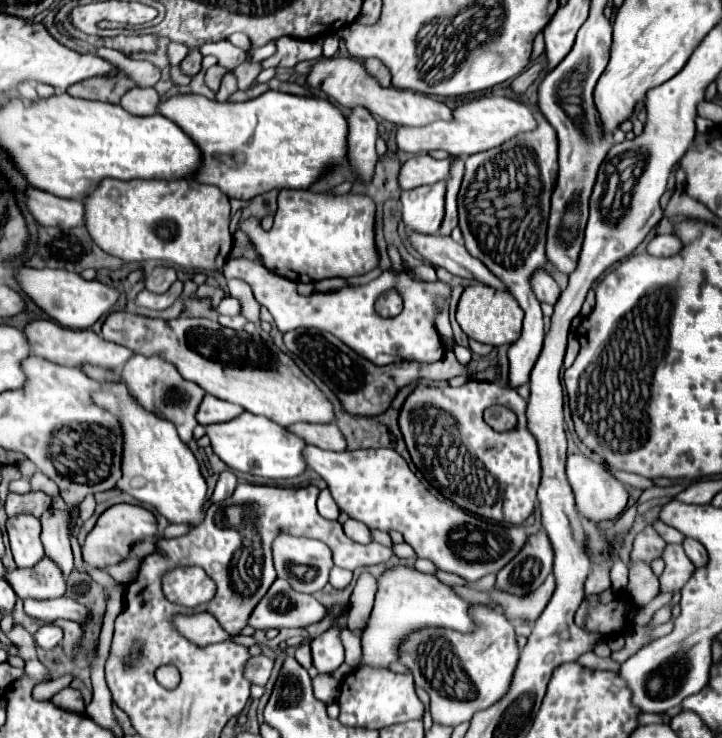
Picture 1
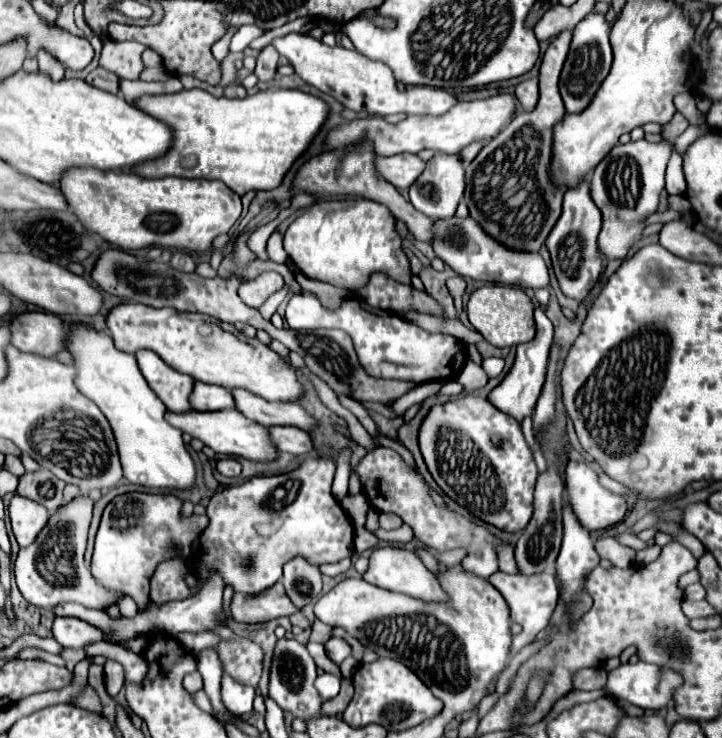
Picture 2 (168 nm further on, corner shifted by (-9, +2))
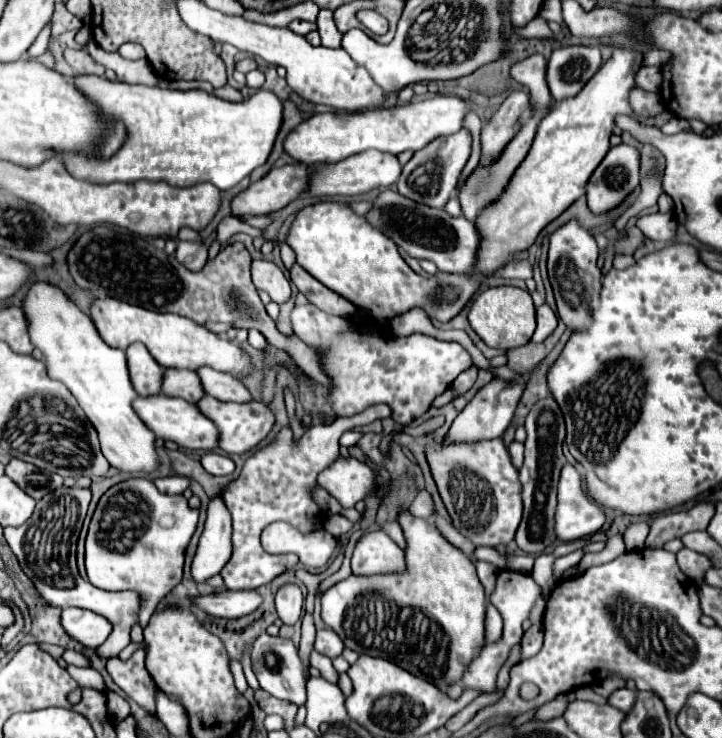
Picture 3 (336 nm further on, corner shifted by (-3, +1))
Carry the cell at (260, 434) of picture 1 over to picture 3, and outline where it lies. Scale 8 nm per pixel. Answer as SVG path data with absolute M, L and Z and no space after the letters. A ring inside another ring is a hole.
M137 397L133 403L133 409L137 409L137 415L145 421L145 425L165 441L175 441L181 447L187 449L205 449L205 451L215 451L219 449L219 431L215 423L205 417L195 403L181 401L175 397Z

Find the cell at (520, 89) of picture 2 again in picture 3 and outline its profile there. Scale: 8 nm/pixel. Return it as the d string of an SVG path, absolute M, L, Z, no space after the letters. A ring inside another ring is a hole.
M525 89L511 91L499 111L481 129L481 161L485 161L485 157L493 157L493 153L497 153L497 149L509 141L525 107L529 107L529 93Z

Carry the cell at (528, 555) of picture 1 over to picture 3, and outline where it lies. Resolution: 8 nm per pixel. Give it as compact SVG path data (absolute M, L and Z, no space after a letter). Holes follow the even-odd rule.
M541 399L533 405L533 409L527 415L525 421L527 429L527 441L525 441L525 463L519 471L521 483L523 483L523 519L515 535L515 543L525 553L543 553L547 547L557 543L555 533L555 507L557 507L557 483L559 473L563 465L567 465L567 459L563 455L563 441L565 441L565 421L557 407L557 403L551 399Z

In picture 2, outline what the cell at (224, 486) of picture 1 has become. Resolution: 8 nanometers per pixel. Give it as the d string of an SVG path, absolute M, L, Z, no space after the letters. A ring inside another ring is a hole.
M223 458L223 460L217 460L215 464L217 464L219 474L223 474L223 476L239 476L241 474L241 464L235 458Z

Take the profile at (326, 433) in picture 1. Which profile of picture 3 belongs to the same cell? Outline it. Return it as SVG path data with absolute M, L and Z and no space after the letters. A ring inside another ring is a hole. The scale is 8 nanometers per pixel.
M201 369L199 377L201 377L201 383L205 385L207 395L219 401L237 401L237 403L255 401L249 389L235 377L229 377L227 373L217 373L213 369Z

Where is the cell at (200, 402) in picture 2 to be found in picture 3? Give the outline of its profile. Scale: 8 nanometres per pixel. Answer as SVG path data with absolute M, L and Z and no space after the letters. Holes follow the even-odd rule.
M165 369L165 395L169 397L181 397L189 403L199 403L205 397L205 389L201 385L201 379L197 373L189 369Z

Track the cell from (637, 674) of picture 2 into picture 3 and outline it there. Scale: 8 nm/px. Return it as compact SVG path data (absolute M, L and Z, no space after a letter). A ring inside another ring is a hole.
M627 687L613 691L611 697L609 697L609 705L617 707L617 709L621 709L621 711L625 711L625 713L629 713L629 711L633 709L635 701L637 701L637 691L627 689Z

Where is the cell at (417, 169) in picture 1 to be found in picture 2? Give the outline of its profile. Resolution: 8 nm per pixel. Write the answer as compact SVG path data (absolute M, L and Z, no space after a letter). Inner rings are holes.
M415 154L377 156L375 158L375 168L383 176L383 180L389 180L389 184L393 184L397 190L405 190L423 172L425 162Z

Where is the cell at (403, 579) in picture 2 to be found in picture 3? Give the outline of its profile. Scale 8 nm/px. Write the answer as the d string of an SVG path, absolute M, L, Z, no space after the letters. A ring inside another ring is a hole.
M373 531L363 535L351 557L353 575L389 575L405 573L405 553L383 533Z

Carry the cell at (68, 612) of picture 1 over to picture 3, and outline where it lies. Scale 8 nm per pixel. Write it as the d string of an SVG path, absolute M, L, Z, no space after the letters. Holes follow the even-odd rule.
M215 497L207 507L207 521L199 547L191 565L191 575L197 583L205 583L221 573L231 557L231 517L221 499Z

